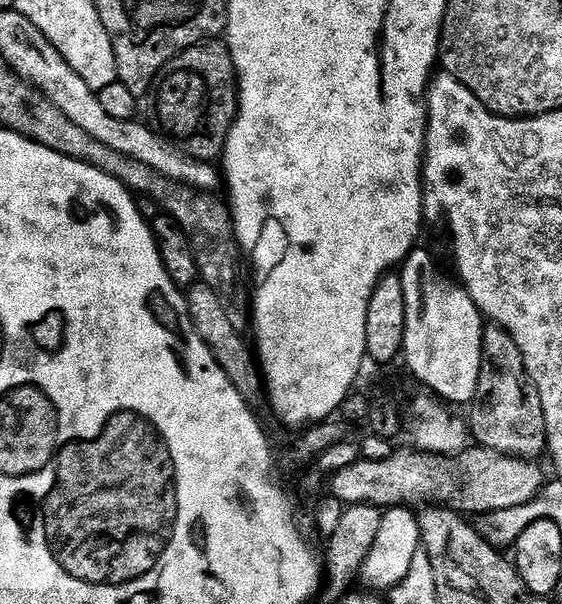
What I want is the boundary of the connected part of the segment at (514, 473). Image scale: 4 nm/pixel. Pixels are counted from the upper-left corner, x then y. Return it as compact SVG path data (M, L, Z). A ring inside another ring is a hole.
M396 450L390 458L381 460L361 458L356 463L346 466L331 477L331 495L337 496L340 503L345 506L373 504L378 509L388 510L393 506L420 506L425 502L452 502L448 500L454 499L460 492L458 508L461 513L495 514L529 503L539 496L546 484L544 472L536 460L521 460L515 456L489 454L484 450L476 450L469 460L459 461L461 462L459 480L455 470L448 465L451 463L447 459L429 456L419 450L411 451Z

